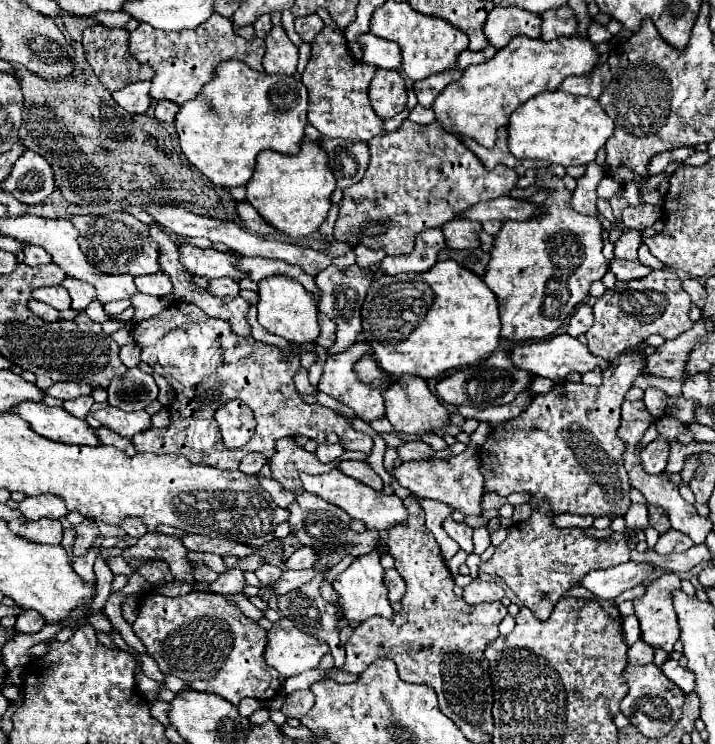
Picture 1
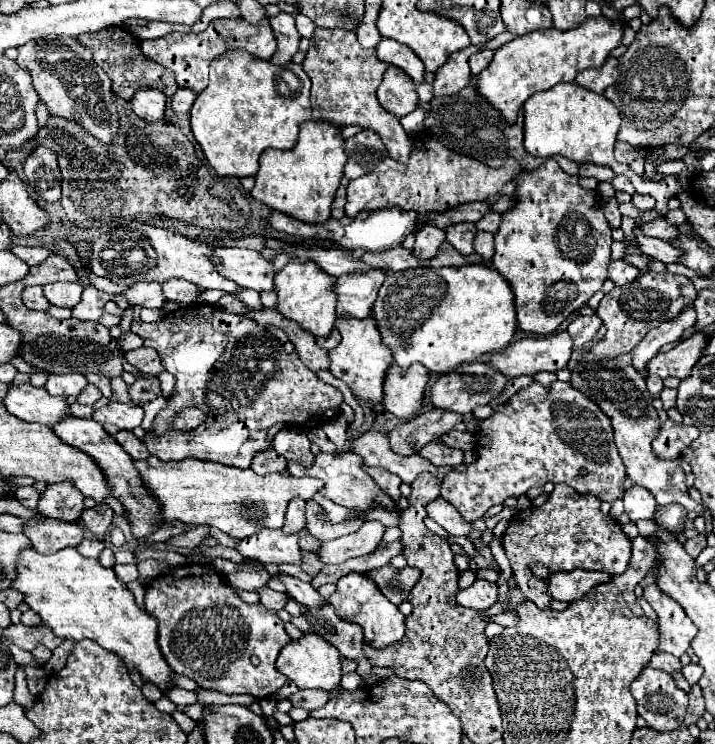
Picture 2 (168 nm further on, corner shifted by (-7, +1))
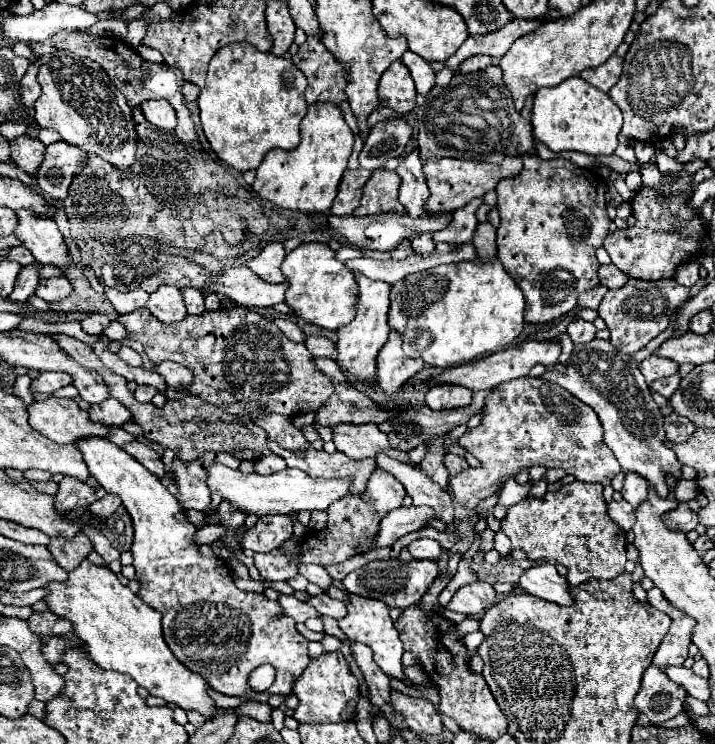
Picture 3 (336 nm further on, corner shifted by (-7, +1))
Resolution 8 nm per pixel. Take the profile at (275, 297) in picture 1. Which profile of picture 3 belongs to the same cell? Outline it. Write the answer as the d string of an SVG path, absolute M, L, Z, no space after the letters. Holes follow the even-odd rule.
M303 243L293 249L283 265L281 273L289 283L285 293L285 303L293 309L297 317L317 327L335 331L341 325L347 325L355 317L355 279L347 267L335 259L335 253L323 243Z

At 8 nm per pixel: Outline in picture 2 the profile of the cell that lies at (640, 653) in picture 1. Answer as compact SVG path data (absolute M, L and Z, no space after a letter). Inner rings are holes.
M655 653L651 659L653 669L661 669L665 673L681 673L681 661L669 653Z

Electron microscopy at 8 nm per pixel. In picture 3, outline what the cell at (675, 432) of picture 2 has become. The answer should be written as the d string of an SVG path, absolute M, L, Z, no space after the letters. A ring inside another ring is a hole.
M671 413L669 417L665 417L665 441L677 445L677 443L685 443L693 433L695 433L695 425L691 425L689 419L683 419L677 413Z

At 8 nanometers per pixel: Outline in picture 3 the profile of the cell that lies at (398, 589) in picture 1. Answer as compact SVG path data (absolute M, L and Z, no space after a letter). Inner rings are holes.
M385 559L385 561L371 561L367 563L365 567L349 573L345 579L343 579L343 587L349 591L349 593L355 593L355 595L363 595L363 597L371 597L371 599L379 599L379 601L385 601L389 607L409 607L409 605L415 605L423 595L425 591L429 589L429 585L433 583L435 575L437 575L437 567L433 561L409 561L409 563L403 563L399 559Z

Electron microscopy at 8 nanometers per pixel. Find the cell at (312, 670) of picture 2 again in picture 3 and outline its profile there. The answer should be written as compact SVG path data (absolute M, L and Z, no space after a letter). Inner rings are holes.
M329 651L311 659L303 673L295 679L293 693L299 697L295 719L299 723L337 723L349 721L359 699L359 681L349 673L341 651Z

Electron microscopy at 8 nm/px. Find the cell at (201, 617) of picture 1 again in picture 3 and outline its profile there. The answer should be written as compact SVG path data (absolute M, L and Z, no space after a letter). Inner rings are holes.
M85 437L75 441L73 445L83 453L89 473L97 479L97 483L107 493L117 495L133 519L135 537L131 545L131 553L133 553L133 567L137 569L137 579L141 583L137 595L147 605L163 613L163 637L169 649L173 651L173 655L223 695L249 697L261 703L267 703L271 695L289 695L295 677L309 663L307 639L301 633L297 633L295 621L281 613L277 601L269 601L265 595L259 593L245 593L237 589L231 577L231 569L223 559L199 555L197 545L193 543L193 535L197 527L185 519L179 501L137 459L131 459L131 455L127 455L119 445L111 443L105 437ZM263 663L273 665L277 673L271 689L257 693L249 687L249 675L253 669L257 669Z

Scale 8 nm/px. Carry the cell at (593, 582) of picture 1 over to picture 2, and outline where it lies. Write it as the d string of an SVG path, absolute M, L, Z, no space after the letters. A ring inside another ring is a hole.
M575 569L571 573L551 573L547 577L547 587L549 587L553 599L571 603L571 601L581 599L595 585L607 583L607 581L611 581L611 575L607 575L607 573Z

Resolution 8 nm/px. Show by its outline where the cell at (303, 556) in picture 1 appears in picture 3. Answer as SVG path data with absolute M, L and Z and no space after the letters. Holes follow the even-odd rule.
M399 507L393 509L387 517L381 519L377 535L371 539L373 549L389 547L393 545L399 537L427 527L427 519L433 517L433 511L429 507Z

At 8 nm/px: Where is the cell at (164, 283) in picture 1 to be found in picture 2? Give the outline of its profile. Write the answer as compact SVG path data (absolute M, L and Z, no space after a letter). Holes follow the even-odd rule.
M171 279L171 281L163 283L163 293L165 293L165 297L169 301L175 301L181 307L187 307L187 305L193 305L197 301L199 289L193 283L189 283L189 281Z

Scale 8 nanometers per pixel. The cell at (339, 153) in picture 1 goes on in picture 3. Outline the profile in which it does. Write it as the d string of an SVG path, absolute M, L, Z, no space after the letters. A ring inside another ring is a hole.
M403 119L377 123L363 141L359 167L373 171L383 167L387 159L399 157L411 139L411 131L411 125Z

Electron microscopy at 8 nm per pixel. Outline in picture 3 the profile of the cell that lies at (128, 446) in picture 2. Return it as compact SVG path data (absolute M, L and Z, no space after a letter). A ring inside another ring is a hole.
M131 441L131 443L125 443L123 449L125 449L131 457L135 457L143 467L147 467L153 475L157 475L159 479L163 477L165 467L163 467L163 463L161 463L161 457L159 457L157 451L153 451L149 445L145 445L145 443L141 443L141 441Z

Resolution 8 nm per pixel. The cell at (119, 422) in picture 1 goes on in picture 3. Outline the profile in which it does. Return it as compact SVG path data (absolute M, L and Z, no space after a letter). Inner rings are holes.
M107 399L99 405L91 405L89 419L97 421L97 423L103 423L103 425L117 425L119 427L119 425L125 425L127 421L131 421L133 415L117 399Z

